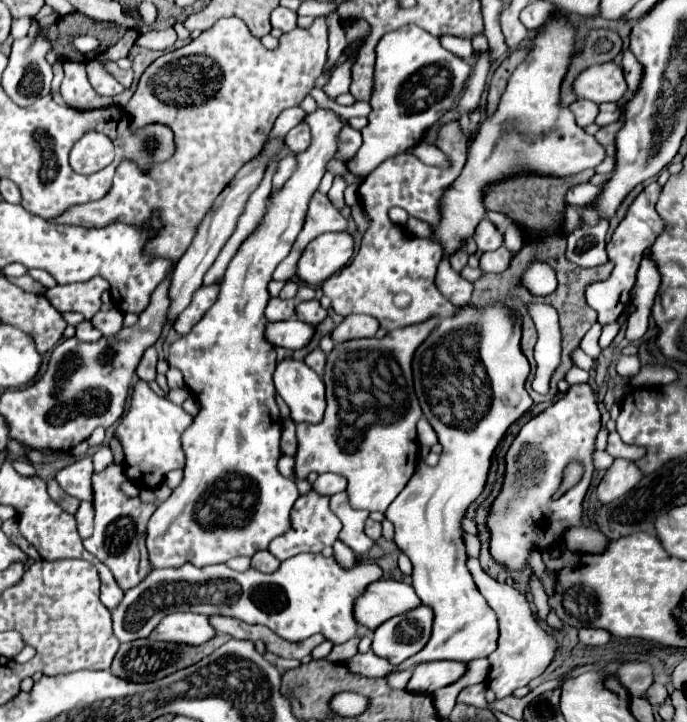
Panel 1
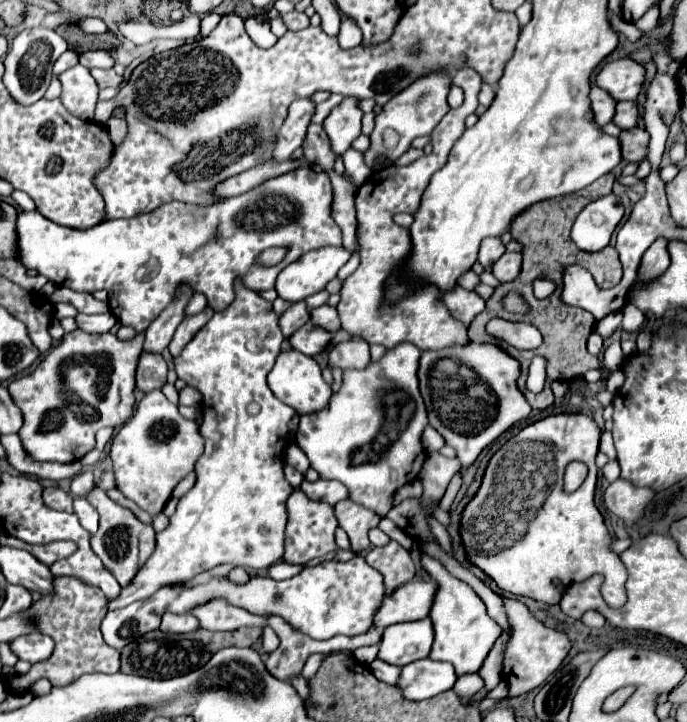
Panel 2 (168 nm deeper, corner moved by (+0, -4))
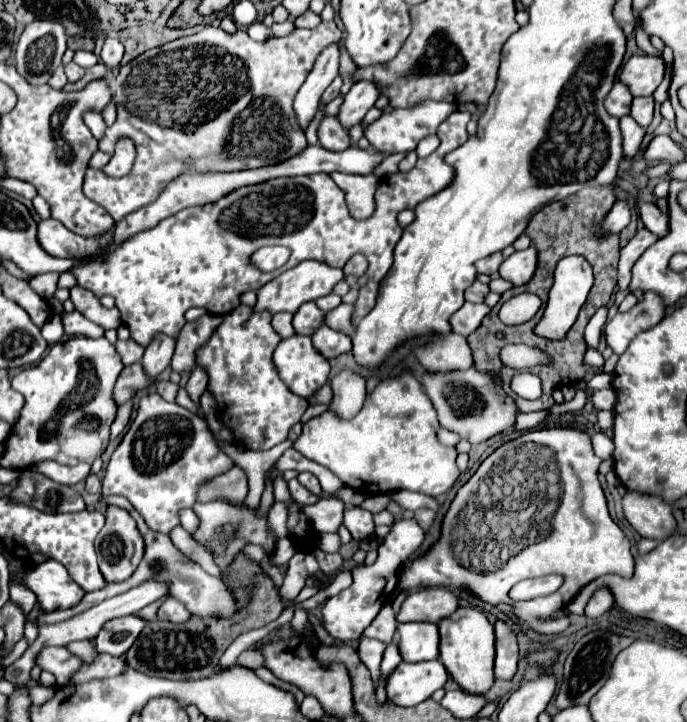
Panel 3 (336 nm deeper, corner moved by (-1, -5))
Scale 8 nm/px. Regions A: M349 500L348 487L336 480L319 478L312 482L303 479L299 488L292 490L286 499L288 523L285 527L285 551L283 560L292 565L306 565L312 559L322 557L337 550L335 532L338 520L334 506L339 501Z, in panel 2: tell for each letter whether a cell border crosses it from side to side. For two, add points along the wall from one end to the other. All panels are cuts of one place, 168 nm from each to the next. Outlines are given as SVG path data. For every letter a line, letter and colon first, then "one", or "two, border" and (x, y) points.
A: two, border (298, 488), (313, 500), (322, 500), (333, 508)

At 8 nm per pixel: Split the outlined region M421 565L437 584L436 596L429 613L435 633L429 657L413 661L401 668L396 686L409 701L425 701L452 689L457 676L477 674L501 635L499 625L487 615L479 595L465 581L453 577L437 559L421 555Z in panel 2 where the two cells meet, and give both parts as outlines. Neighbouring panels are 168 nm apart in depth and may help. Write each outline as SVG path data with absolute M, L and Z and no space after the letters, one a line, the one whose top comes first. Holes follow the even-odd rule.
M421 555L421 565L437 584L436 596L429 613L435 633L430 659L451 663L456 676L477 674L501 635L499 625L487 615L486 606L479 595L465 581L453 577L437 559Z
M427 658L401 668L396 686L409 701L425 701L452 689L457 676L451 663Z

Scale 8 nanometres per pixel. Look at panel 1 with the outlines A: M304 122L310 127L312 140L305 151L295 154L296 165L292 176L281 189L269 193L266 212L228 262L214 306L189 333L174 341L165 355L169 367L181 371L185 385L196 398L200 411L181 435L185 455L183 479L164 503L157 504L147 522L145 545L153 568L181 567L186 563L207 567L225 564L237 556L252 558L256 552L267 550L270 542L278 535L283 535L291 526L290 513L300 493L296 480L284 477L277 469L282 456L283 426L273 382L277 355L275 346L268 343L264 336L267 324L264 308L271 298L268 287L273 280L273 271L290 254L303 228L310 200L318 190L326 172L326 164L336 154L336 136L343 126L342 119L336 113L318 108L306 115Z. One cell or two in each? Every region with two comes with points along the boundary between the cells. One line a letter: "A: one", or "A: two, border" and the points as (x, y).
A: one

